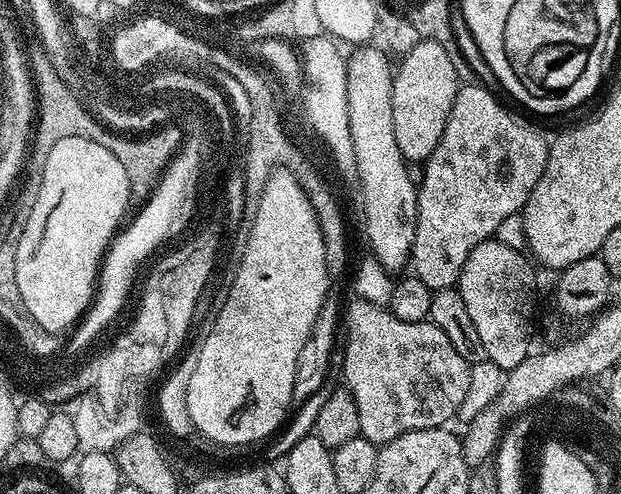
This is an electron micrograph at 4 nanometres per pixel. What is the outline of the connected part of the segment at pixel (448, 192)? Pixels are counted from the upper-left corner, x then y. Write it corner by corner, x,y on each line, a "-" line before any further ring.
472,84
473,86
462,85
455,96
455,104
451,108
451,116
447,116
447,128
443,128
443,136
439,140
439,144
435,148
435,152
431,152
431,156
424,162
423,170
425,175
419,178
417,187
417,227
415,228
415,240
413,241
413,253
411,255
411,270
419,280
423,280
423,284
427,284
427,288
432,290
451,290
454,289
461,281
461,273
463,272
463,264
467,264
467,256
471,256
473,249
481,242
488,242
496,235
499,224
503,224
503,220
507,220
507,216
512,214
521,214
525,209
529,193
535,188
535,184
539,184
539,176
543,176
543,168
549,159
550,139
544,138
531,123
525,118
520,118
517,114
512,114
503,103
500,102
498,95
486,90
480,84

